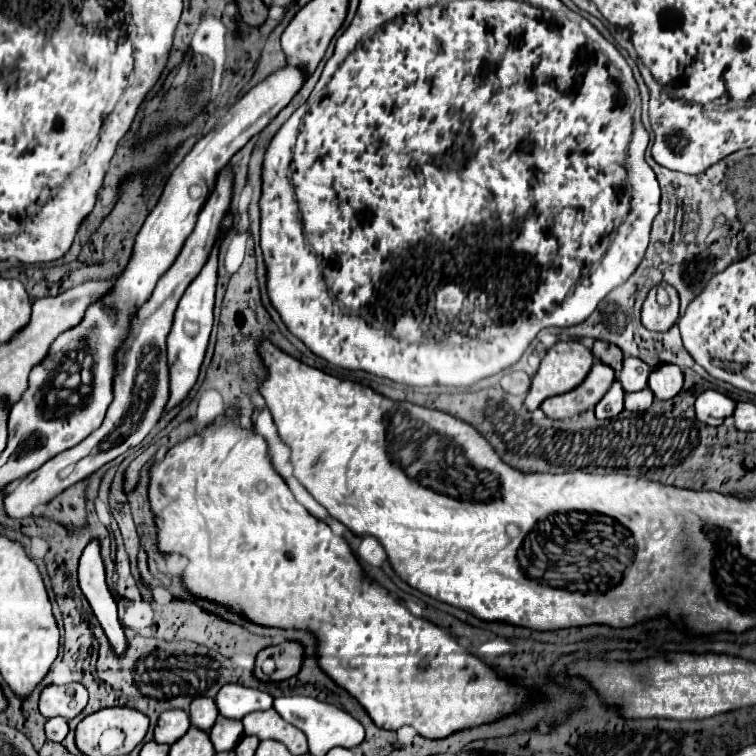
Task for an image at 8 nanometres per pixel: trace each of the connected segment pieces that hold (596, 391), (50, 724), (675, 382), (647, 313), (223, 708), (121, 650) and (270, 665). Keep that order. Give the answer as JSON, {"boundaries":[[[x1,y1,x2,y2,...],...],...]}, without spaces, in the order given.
{"boundaries":[[[596,360,592,370,588,372,586,380,580,386,576,386,574,390,566,392,566,394,546,398,540,404,540,410,552,420,554,418,564,420,564,418,572,418,576,414,582,414,588,408,596,406,596,402,600,402,600,398,608,392,608,388,612,386,614,380,616,380,614,370]],[[50,718,46,722,46,738,52,742,62,742,68,734,68,722,62,718]],[[660,364,652,368,648,378,648,388,658,400,670,400,682,390,684,384,684,372,674,364]],[[666,286,666,292,670,296,670,306,668,308,660,308,656,304,656,288,650,290,648,298,644,300,644,306,642,306,642,324,648,328,648,330,654,330,654,332,668,332,676,320,678,320,678,294,672,286]],[[226,684,216,696,220,716,230,720,242,720,246,714,256,710,270,710,274,698,268,692,246,688,242,684]],[[90,540,90,544,84,548,84,552,80,556,80,566,78,566,78,582,96,614,106,638,110,640,114,654,122,658,128,650,128,640,126,640,124,628,118,620,116,598,106,584,104,564,102,564,102,556,100,556,100,540]],[[282,642,278,646,268,646,256,656,256,676,260,680,286,680,300,672,304,662,304,648,294,642]]]}

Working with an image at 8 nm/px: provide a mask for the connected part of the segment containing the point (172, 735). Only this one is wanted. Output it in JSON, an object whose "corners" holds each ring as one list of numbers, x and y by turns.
{"corners":[[166,710,158,718,158,724,154,728,154,740,158,744,172,746,176,740,180,740,186,734,188,728,190,728,188,712,184,712,184,710]]}

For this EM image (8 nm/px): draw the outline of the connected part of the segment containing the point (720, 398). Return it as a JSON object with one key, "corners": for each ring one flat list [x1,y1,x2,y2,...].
{"corners":[[704,390,704,392,698,396,698,400,696,400,696,418,698,418,700,422,708,424,708,426,720,426,720,424,724,422,724,418,732,416,734,408,736,408,736,402,730,400,728,396,724,396,722,392,718,392,718,390]]}

